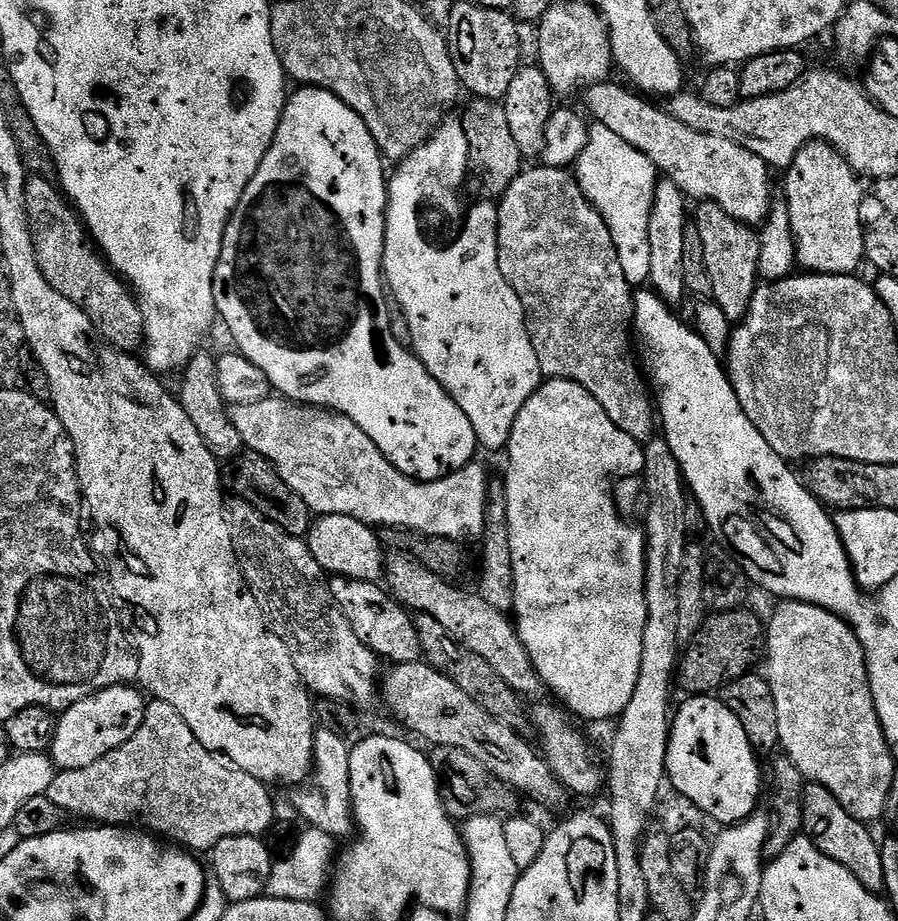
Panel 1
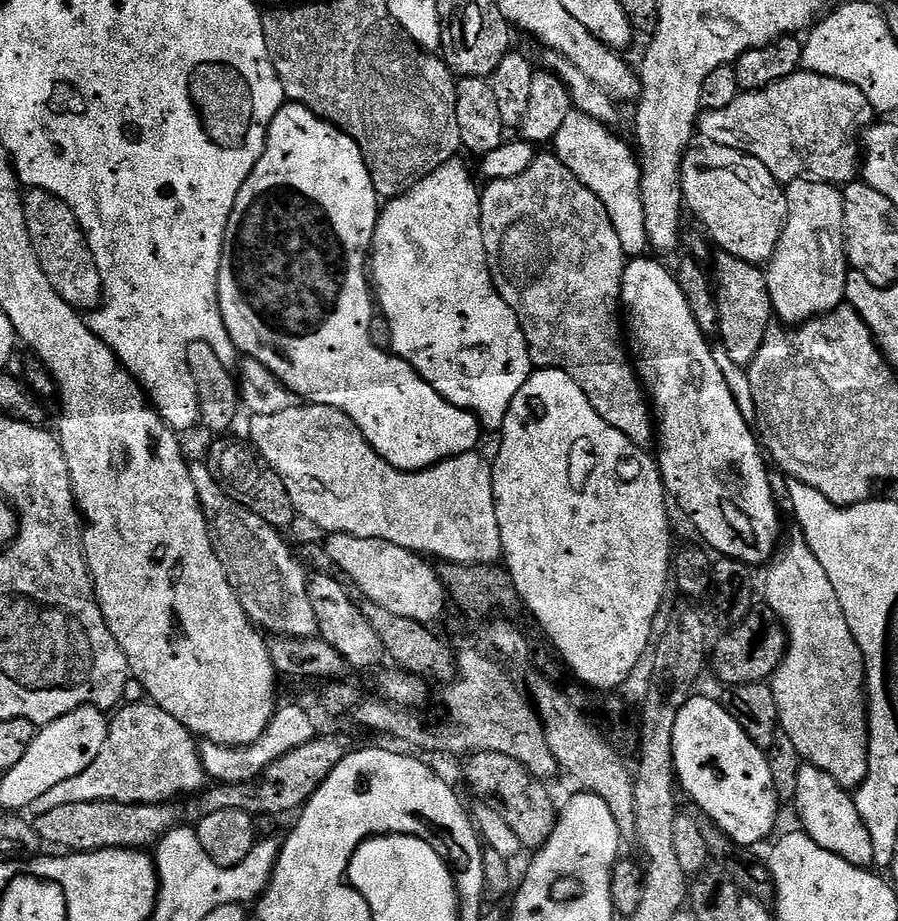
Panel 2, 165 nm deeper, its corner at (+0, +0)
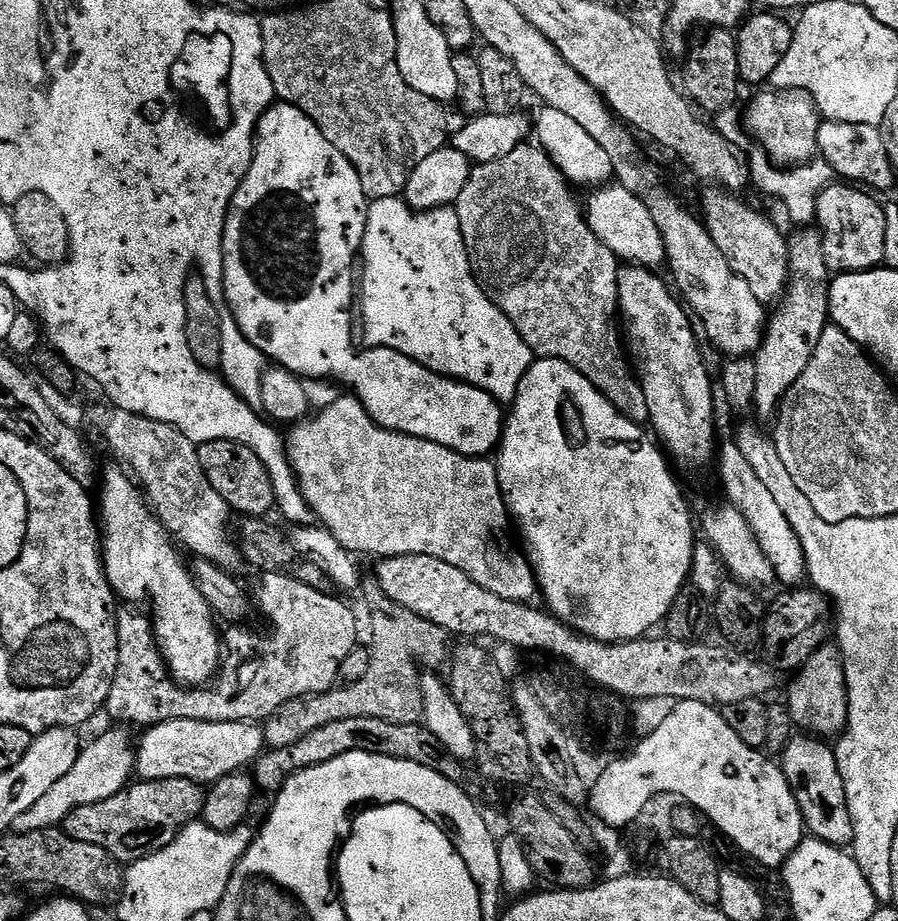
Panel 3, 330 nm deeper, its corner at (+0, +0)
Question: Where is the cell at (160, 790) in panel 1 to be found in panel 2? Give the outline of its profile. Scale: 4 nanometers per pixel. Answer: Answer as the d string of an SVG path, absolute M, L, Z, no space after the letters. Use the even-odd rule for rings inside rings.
M151 702L125 703L115 709L114 715L108 726L106 746L102 746L98 758L82 774L74 774L74 778L66 778L66 782L58 782L58 786L46 790L42 798L34 798L30 809L33 817L70 802L167 804L179 801L179 796L187 792L205 791L210 777L200 761L197 737L178 718Z

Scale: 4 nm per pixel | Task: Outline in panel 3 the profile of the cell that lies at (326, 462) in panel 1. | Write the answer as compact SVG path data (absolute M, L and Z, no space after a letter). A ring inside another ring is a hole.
M343 395L326 405L316 417L299 421L286 436L288 461L300 483L301 494L312 507L313 517L334 534L347 552L375 558L410 554L442 558L442 562L458 566L462 574L470 574L478 586L490 590L490 594L498 594L498 598L535 601L536 574L527 555L516 552L508 537L510 513L500 492L495 463L488 458L463 456L446 446L438 446L438 442L391 432L376 422L355 396Z

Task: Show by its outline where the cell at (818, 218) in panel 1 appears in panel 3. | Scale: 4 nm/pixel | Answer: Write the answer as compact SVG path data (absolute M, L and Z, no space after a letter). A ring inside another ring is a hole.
M796 230L793 236L790 236L788 240L788 286L786 289L786 295L783 297L782 303L775 309L776 313L771 313L770 319L767 321L764 330L764 340L760 344L760 349L754 353L754 359L756 362L756 369L758 370L758 382L754 386L754 398L756 399L754 405L754 412L757 412L761 416L761 421L771 421L773 417L777 415L778 409L784 396L790 390L790 386L794 386L794 382L798 382L798 378L802 378L802 370L806 370L806 366L810 366L810 358L814 358L814 350L818 350L818 342L822 338L825 328L829 327L830 317L828 314L828 286L830 283L830 273L826 266L826 258L824 257L824 237L820 235L816 230Z

